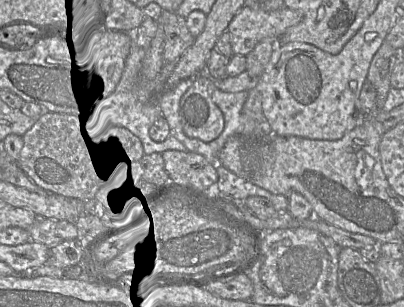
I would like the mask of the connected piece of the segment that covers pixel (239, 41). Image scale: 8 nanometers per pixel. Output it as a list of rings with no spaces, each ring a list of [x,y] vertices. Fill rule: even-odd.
[[[244,6],[227,27],[232,52],[246,56],[262,40],[280,38],[288,28],[301,20],[301,13],[286,6],[270,12]]]

